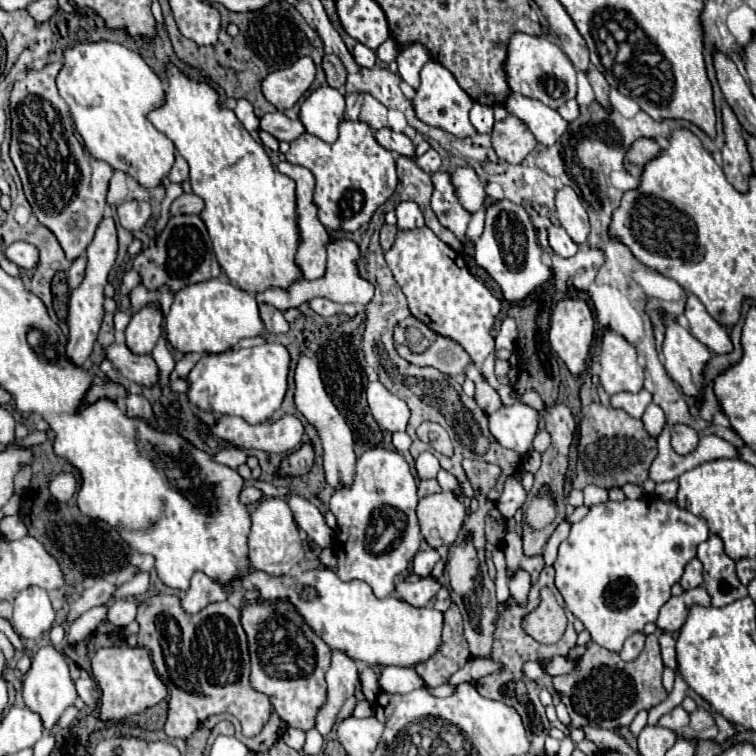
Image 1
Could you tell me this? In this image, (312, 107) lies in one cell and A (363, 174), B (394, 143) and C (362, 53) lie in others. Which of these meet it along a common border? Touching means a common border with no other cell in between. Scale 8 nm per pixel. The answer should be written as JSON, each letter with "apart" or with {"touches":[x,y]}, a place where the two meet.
{"A":{"touches":[324,140]},"B":"apart","C":"apart"}

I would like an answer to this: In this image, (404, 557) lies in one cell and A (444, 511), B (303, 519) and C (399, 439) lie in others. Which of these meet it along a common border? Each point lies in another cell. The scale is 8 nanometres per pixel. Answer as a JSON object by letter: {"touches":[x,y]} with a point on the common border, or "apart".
{"A":{"touches":[417,520]},"B":{"touches":[334,538]},"C":{"touches":[401,453]}}

